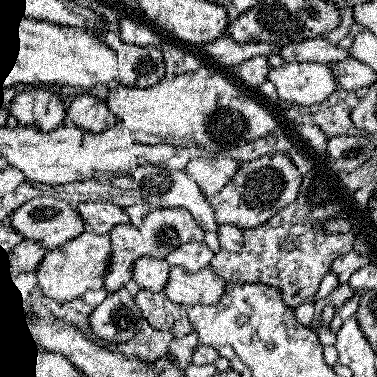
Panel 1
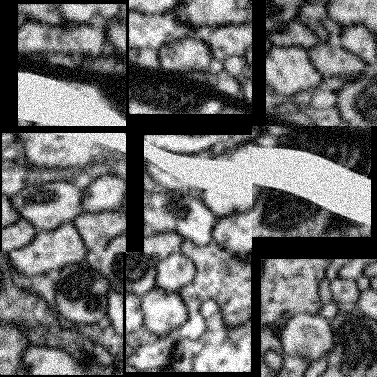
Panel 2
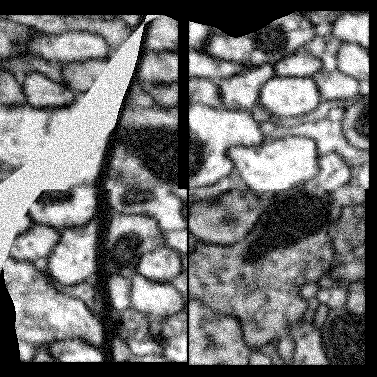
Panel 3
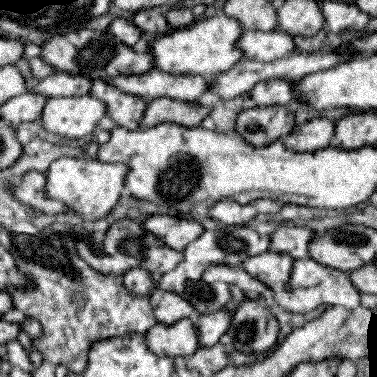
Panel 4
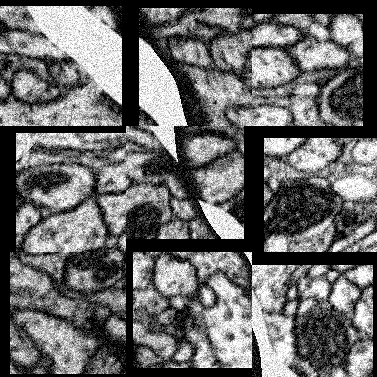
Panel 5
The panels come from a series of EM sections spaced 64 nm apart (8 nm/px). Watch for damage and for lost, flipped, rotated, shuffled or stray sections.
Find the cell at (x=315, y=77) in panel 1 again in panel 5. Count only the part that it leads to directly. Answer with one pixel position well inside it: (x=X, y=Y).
(x=254, y=69)

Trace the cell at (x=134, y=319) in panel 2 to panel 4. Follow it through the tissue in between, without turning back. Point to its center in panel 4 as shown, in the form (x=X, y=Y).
(x=208, y=328)

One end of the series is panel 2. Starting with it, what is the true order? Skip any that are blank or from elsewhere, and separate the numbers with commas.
2, 5, 3, 4, 1

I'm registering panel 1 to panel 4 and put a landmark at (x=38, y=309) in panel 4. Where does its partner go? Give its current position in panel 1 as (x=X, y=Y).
(x=334, y=251)

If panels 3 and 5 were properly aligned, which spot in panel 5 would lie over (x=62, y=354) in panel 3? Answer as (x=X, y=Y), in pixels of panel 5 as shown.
(x=16, y=319)

